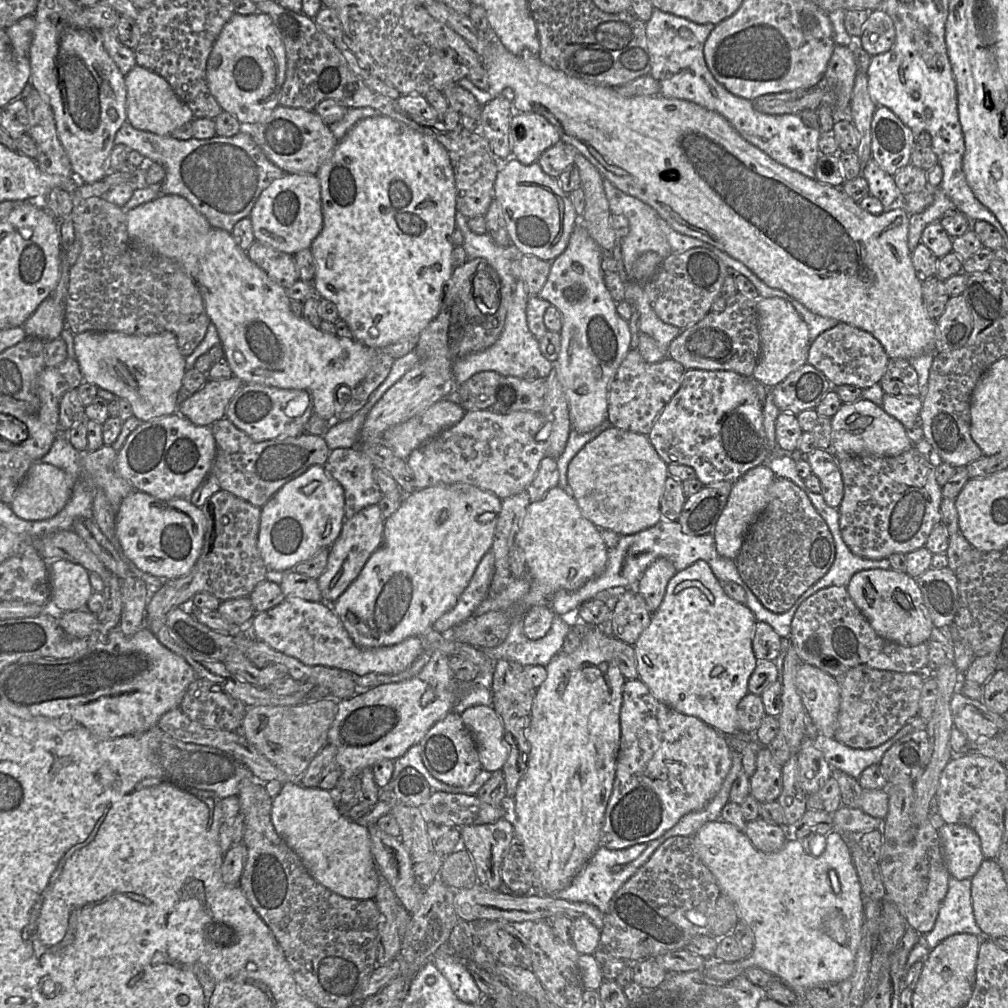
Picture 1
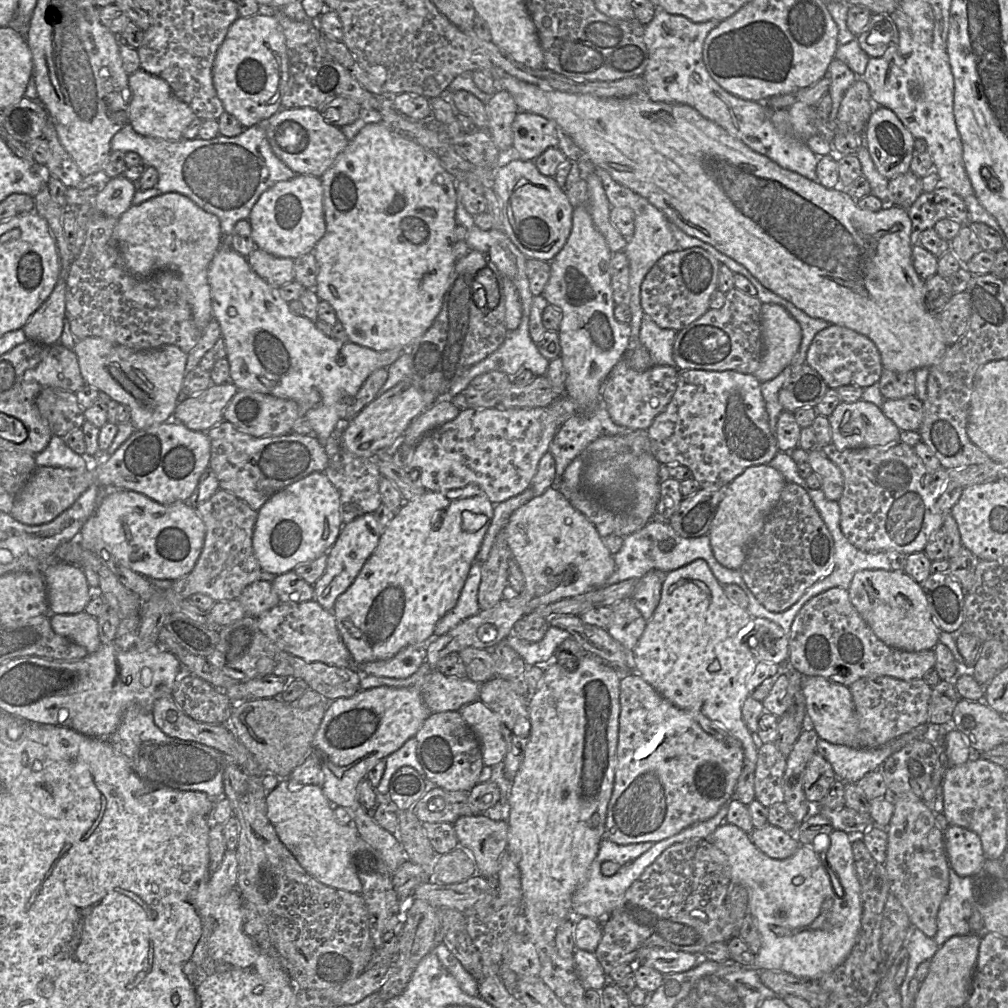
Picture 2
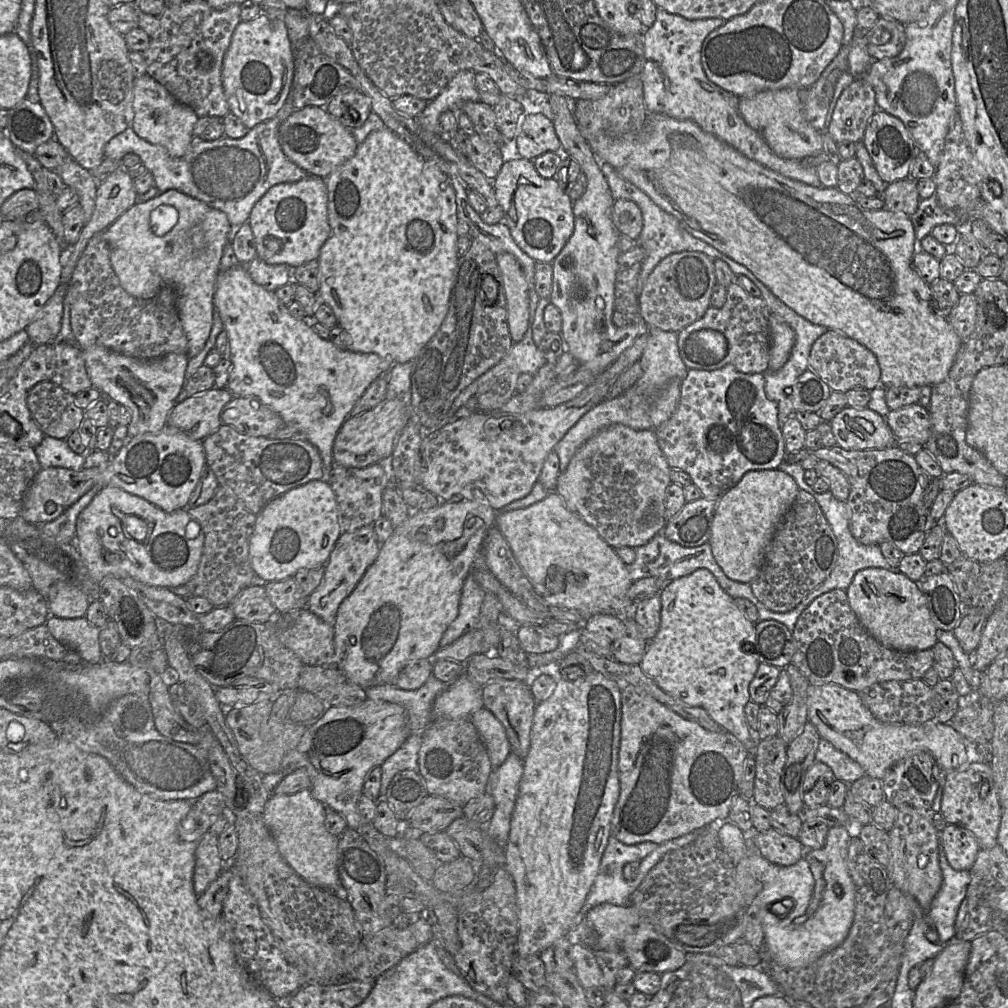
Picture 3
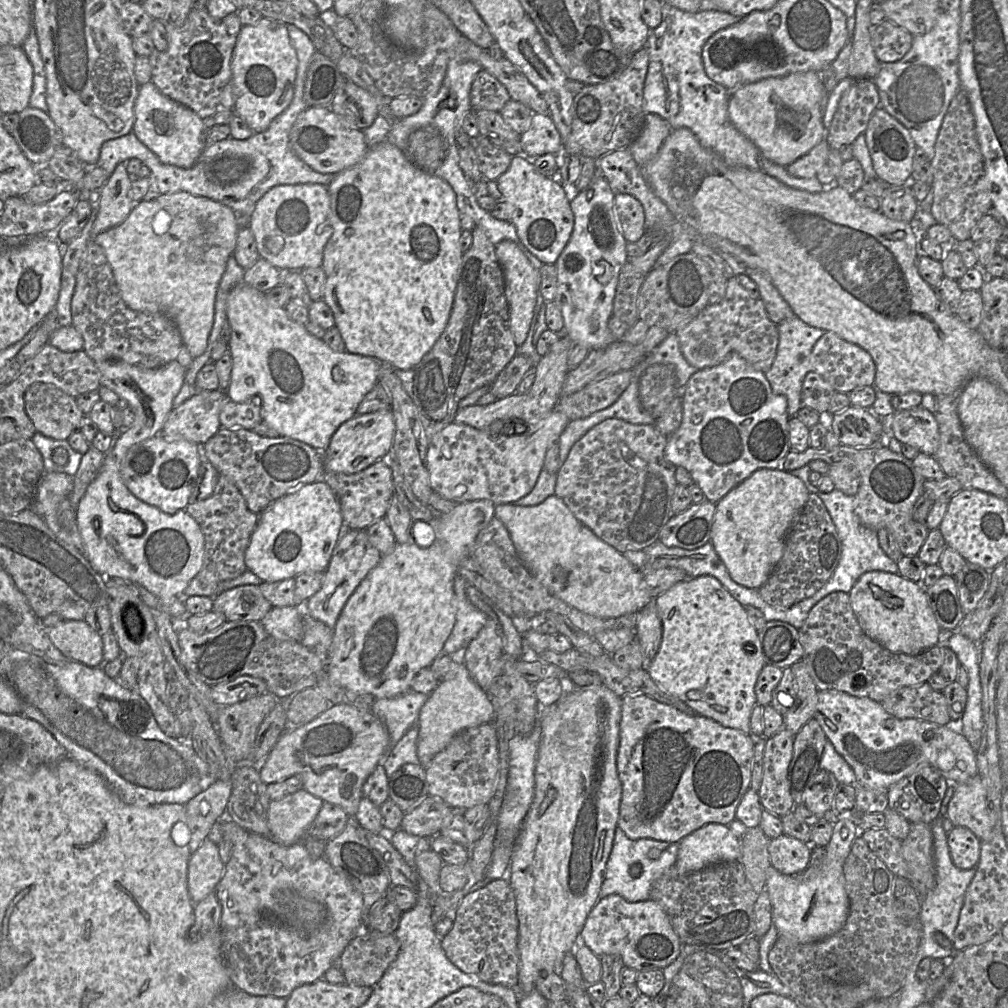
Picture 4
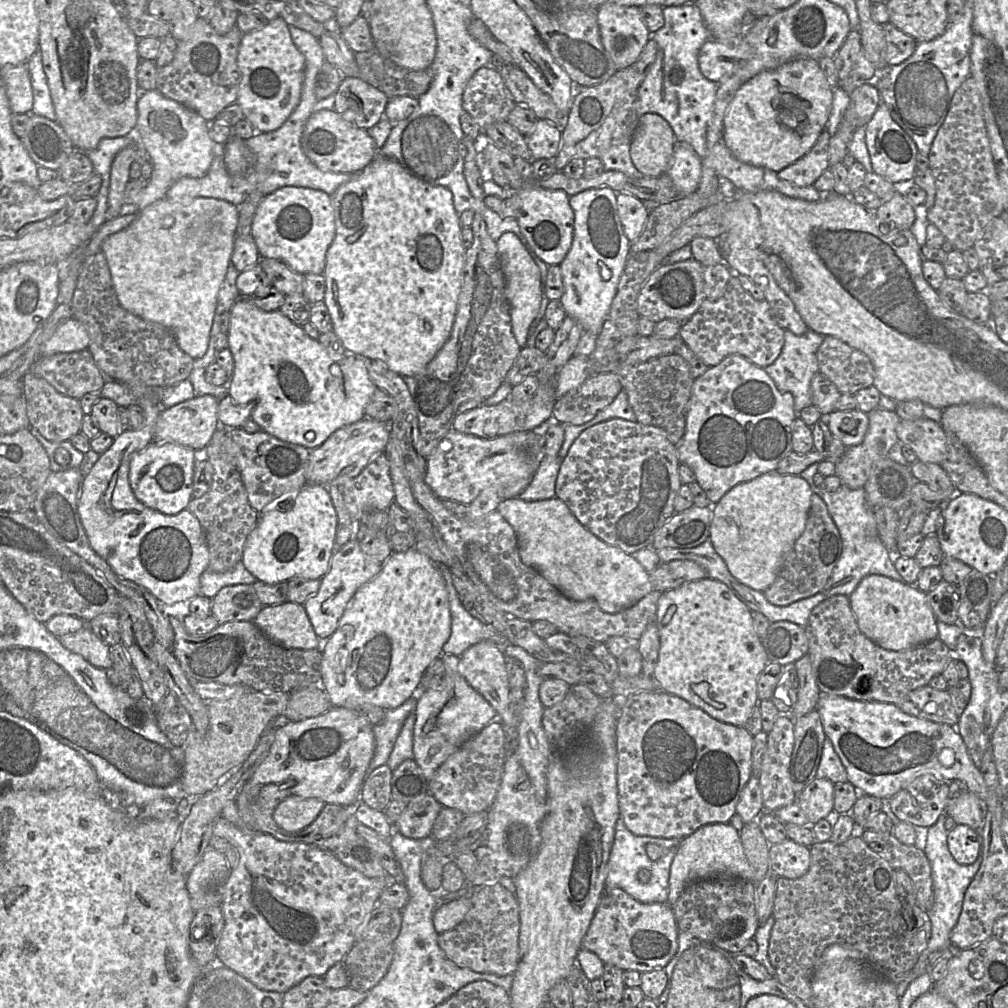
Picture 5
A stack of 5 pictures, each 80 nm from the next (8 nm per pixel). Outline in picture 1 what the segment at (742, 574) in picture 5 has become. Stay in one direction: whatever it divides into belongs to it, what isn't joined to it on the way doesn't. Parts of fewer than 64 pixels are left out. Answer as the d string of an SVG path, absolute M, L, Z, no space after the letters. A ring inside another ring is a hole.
M761 464L748 470L733 483L727 503L717 520L713 533L719 555L732 560L736 559L751 525L769 502L768 488L775 478L775 473L766 464Z

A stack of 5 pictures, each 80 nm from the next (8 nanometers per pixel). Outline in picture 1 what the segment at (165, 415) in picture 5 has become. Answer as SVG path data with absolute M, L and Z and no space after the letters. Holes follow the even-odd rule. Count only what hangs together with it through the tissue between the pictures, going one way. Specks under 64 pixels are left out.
M232 375L229 378L211 380L178 406L178 413L198 426L211 426L225 417L226 408L235 393L245 383Z

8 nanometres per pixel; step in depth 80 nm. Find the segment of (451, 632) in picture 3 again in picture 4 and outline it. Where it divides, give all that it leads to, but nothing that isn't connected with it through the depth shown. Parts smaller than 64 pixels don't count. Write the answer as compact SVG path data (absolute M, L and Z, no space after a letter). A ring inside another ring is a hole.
M456 575L454 581L456 620L443 647L443 652L448 655L461 654L487 622L486 615L479 611L467 598L465 593L467 583L462 575Z

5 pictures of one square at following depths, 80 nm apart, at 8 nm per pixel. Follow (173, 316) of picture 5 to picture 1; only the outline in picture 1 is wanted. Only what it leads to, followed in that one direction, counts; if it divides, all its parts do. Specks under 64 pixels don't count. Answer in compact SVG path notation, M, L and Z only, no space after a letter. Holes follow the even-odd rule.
M160 194L152 201L126 211L126 224L132 244L141 244L175 260L197 282L199 261L205 254L212 227L187 199L175 194Z

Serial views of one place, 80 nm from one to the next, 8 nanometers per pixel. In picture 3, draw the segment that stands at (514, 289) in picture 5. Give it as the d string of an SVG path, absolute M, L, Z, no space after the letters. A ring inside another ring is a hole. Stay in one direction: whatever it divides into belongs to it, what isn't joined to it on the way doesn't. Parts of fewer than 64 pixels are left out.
M509 253L496 255L507 302L507 321L514 343L521 341L526 333L530 314L528 285L517 259Z

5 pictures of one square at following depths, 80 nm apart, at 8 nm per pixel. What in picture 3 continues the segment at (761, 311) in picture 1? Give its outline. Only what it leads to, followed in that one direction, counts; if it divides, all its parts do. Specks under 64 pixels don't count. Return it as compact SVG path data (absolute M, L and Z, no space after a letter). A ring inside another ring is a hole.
M769 315L770 349L768 370L775 372L787 362L795 343L794 330L779 316Z

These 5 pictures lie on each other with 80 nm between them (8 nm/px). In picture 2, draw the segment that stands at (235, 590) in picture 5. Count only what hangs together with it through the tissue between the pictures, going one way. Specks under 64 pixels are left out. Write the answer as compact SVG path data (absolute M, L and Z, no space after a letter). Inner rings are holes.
M256 580L248 585L238 597L246 616L258 618L264 612L280 603L272 584L264 580Z

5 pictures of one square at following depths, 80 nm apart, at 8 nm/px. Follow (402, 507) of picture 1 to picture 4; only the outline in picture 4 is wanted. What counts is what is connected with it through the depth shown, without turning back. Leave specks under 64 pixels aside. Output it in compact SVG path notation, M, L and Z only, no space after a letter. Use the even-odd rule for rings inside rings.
M487 499L457 503L452 511L439 517L434 517L430 522L434 529L435 538L429 547L419 547L412 537L412 531L409 531L409 541L407 543L396 544L391 552L382 556L380 563L368 573L349 597L333 628L332 643L326 658L326 672L331 683L356 694L372 695L376 700L394 698L412 690L411 683L415 675L421 669L430 667L432 662L443 653L444 644L449 638L456 620L454 581L458 574L457 568L461 560L470 555L471 547L478 534L495 517L495 506L492 501Z

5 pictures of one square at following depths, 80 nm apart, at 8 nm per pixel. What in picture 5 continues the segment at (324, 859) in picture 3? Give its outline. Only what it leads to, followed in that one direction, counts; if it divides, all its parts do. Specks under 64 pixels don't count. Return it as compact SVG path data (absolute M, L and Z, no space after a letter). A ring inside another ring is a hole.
M291 795L274 809L272 818L281 829L295 833L312 824L325 805L324 801L317 798Z

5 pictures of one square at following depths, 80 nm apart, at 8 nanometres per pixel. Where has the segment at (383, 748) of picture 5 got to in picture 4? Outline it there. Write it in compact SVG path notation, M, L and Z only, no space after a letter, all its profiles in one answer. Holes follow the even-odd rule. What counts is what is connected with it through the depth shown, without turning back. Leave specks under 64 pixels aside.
M410 690L394 698L374 701L372 712L379 717L389 732L389 753L407 731L417 725L420 709L427 698L427 694Z

